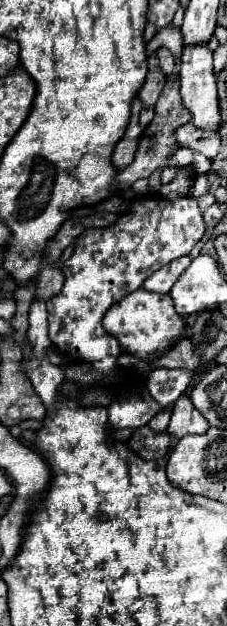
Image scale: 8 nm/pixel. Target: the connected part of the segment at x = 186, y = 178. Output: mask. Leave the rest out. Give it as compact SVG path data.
M175 166L177 174L175 178L165 186L165 196L167 198L181 198L189 194L189 188L193 186L193 180L197 176L197 172L191 166Z

